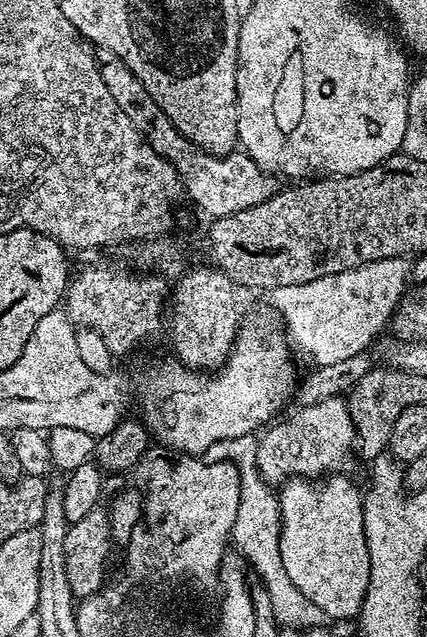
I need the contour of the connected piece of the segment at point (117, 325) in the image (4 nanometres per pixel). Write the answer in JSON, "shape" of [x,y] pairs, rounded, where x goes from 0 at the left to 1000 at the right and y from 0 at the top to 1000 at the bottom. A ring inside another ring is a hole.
{"shape":[[[206,418],[162,441],[155,457],[159,498],[180,513],[230,521],[267,559],[323,548],[372,515],[375,498],[389,493],[386,438],[281,418]]]}

